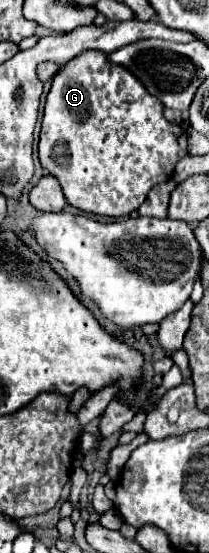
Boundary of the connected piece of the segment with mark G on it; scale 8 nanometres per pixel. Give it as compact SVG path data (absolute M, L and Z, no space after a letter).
M85 51L65 63L53 77L45 103L45 117L39 141L39 161L43 169L57 177L69 205L105 217L127 217L135 211L153 185L171 179L179 159L187 155L185 131L163 117L159 99L145 91L129 69L115 65L101 51Z

